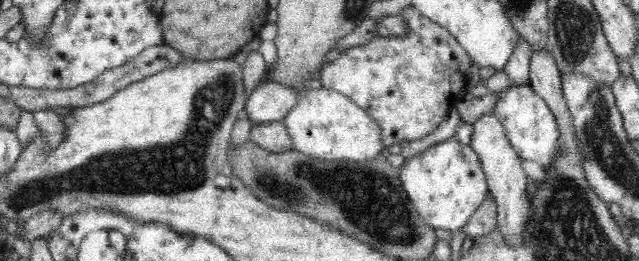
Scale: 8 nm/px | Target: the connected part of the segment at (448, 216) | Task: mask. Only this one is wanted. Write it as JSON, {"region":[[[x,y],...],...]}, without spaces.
{"region":[[[451,137],[407,159],[400,178],[419,215],[432,228],[460,231],[485,199],[488,191],[481,160],[469,145]]]}

